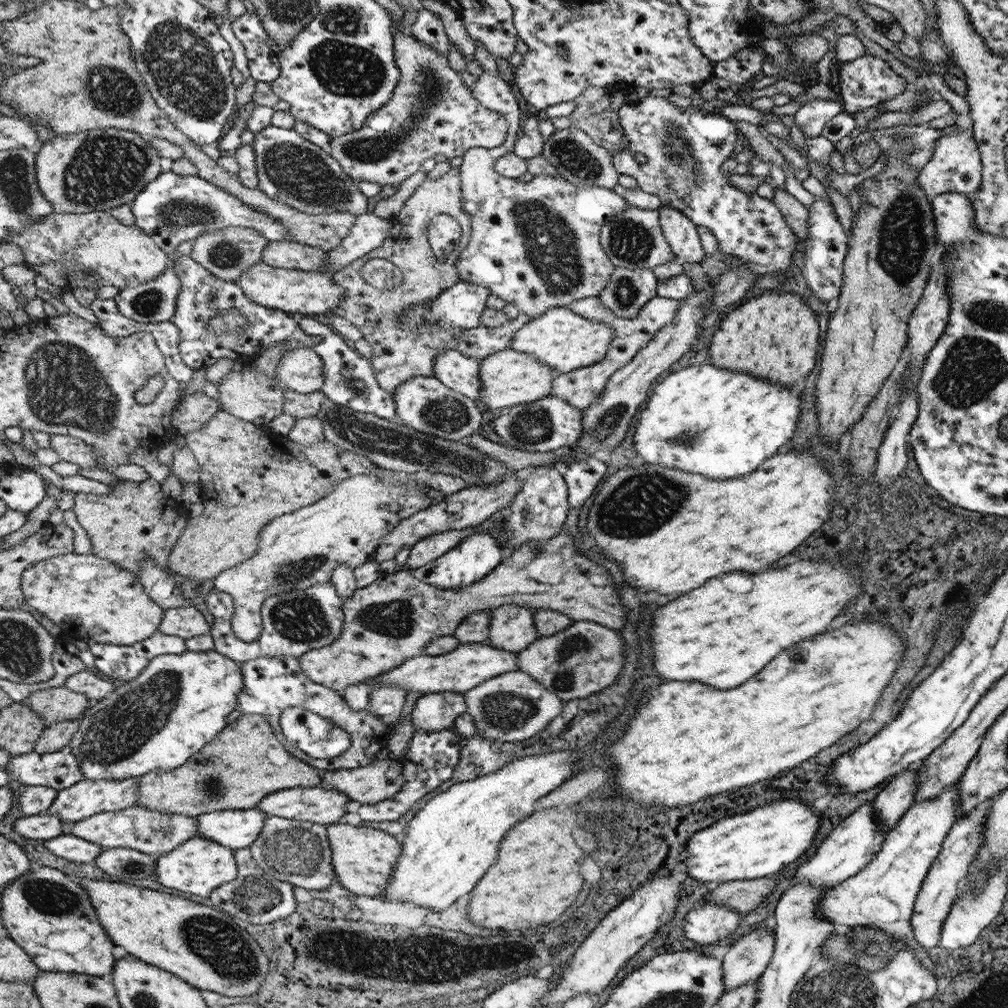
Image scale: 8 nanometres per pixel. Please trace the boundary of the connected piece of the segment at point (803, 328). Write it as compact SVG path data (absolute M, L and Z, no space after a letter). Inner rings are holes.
M781 287L768 290L717 321L718 330L709 350L712 365L791 386L808 376L816 366L820 328L810 305L798 294L782 294L782 291Z

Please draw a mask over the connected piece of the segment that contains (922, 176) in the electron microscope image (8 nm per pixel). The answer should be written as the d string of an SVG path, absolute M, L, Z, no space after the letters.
M944 128L946 133L938 138L935 143L934 154L932 159L918 173L917 183L925 192L928 199L938 198L942 193L964 193L965 195L977 194L981 188L982 167L981 156L978 145L974 141L973 132L966 130L952 131L949 128Z

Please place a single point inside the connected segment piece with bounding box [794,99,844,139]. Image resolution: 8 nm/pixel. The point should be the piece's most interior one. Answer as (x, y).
(811, 118)

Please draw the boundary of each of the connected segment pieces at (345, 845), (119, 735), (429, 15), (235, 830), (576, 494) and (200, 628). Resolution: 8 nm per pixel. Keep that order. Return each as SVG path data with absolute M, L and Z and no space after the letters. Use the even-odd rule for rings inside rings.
M346 823L328 825L327 829L334 853L334 869L339 877L337 882L356 895L383 898L391 886L392 872L402 856L398 844L400 840L394 840L392 835L382 830L371 827L356 828Z
M212 649L156 655L134 680L117 683L110 694L87 708L65 750L75 753L83 775L90 780L132 779L159 768L173 770L202 751L227 726L228 715L238 708L242 690L242 664L224 653Z
M421 9L410 30L423 41L423 44L434 48L436 52L448 55L450 42L448 42L449 36L444 34L444 27L442 18L438 14Z
M259 807L248 810L214 811L199 815L197 835L232 850L250 848L267 823L268 814Z
M593 456L562 469L570 493L571 508L582 506L596 492L606 470L606 463L598 462Z
M182 606L165 610L157 630L162 634L172 634L187 639L200 634L209 634L211 628L202 612L196 607Z

